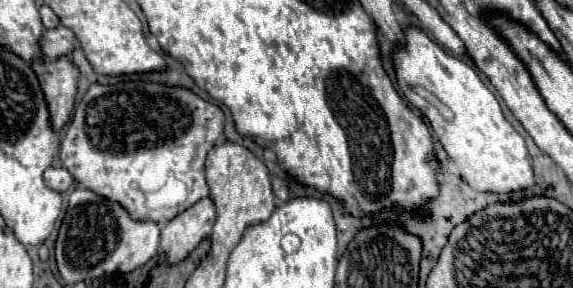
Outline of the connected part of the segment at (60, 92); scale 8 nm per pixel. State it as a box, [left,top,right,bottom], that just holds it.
[32,57,78,131]

